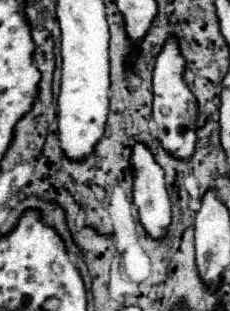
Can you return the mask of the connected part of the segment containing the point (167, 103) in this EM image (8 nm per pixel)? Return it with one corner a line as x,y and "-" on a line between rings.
170,37
162,53
158,55
154,67
154,121
158,125
158,141
164,147
164,151
176,159
190,159
196,143
198,105
196,97
182,79
182,71
184,71
184,57
178,51
176,39

